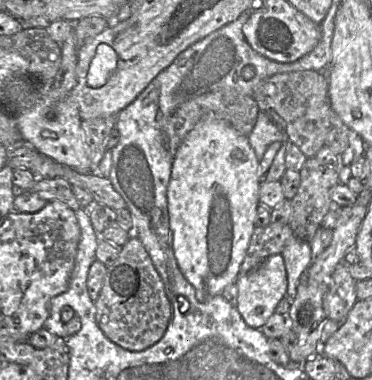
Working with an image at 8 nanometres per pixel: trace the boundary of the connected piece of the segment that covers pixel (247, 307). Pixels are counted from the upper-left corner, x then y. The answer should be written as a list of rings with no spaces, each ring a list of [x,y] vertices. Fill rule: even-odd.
[[[282,254],[272,255],[255,269],[239,275],[236,283],[238,286],[237,309],[239,313],[249,327],[261,329],[275,313],[278,303],[287,292],[288,278]]]

